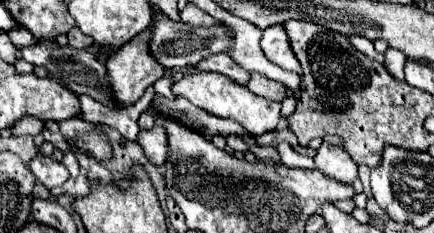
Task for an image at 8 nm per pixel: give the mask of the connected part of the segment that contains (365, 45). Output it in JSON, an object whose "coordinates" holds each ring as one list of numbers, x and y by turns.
{"coordinates":[[350,36,350,42,352,42,352,46,356,46,360,52,364,52,366,56,370,56,370,58,380,62,381,64,385,64,385,58,383,55,378,54,376,50,374,50,374,44,370,42,370,40,366,40,364,36]]}

